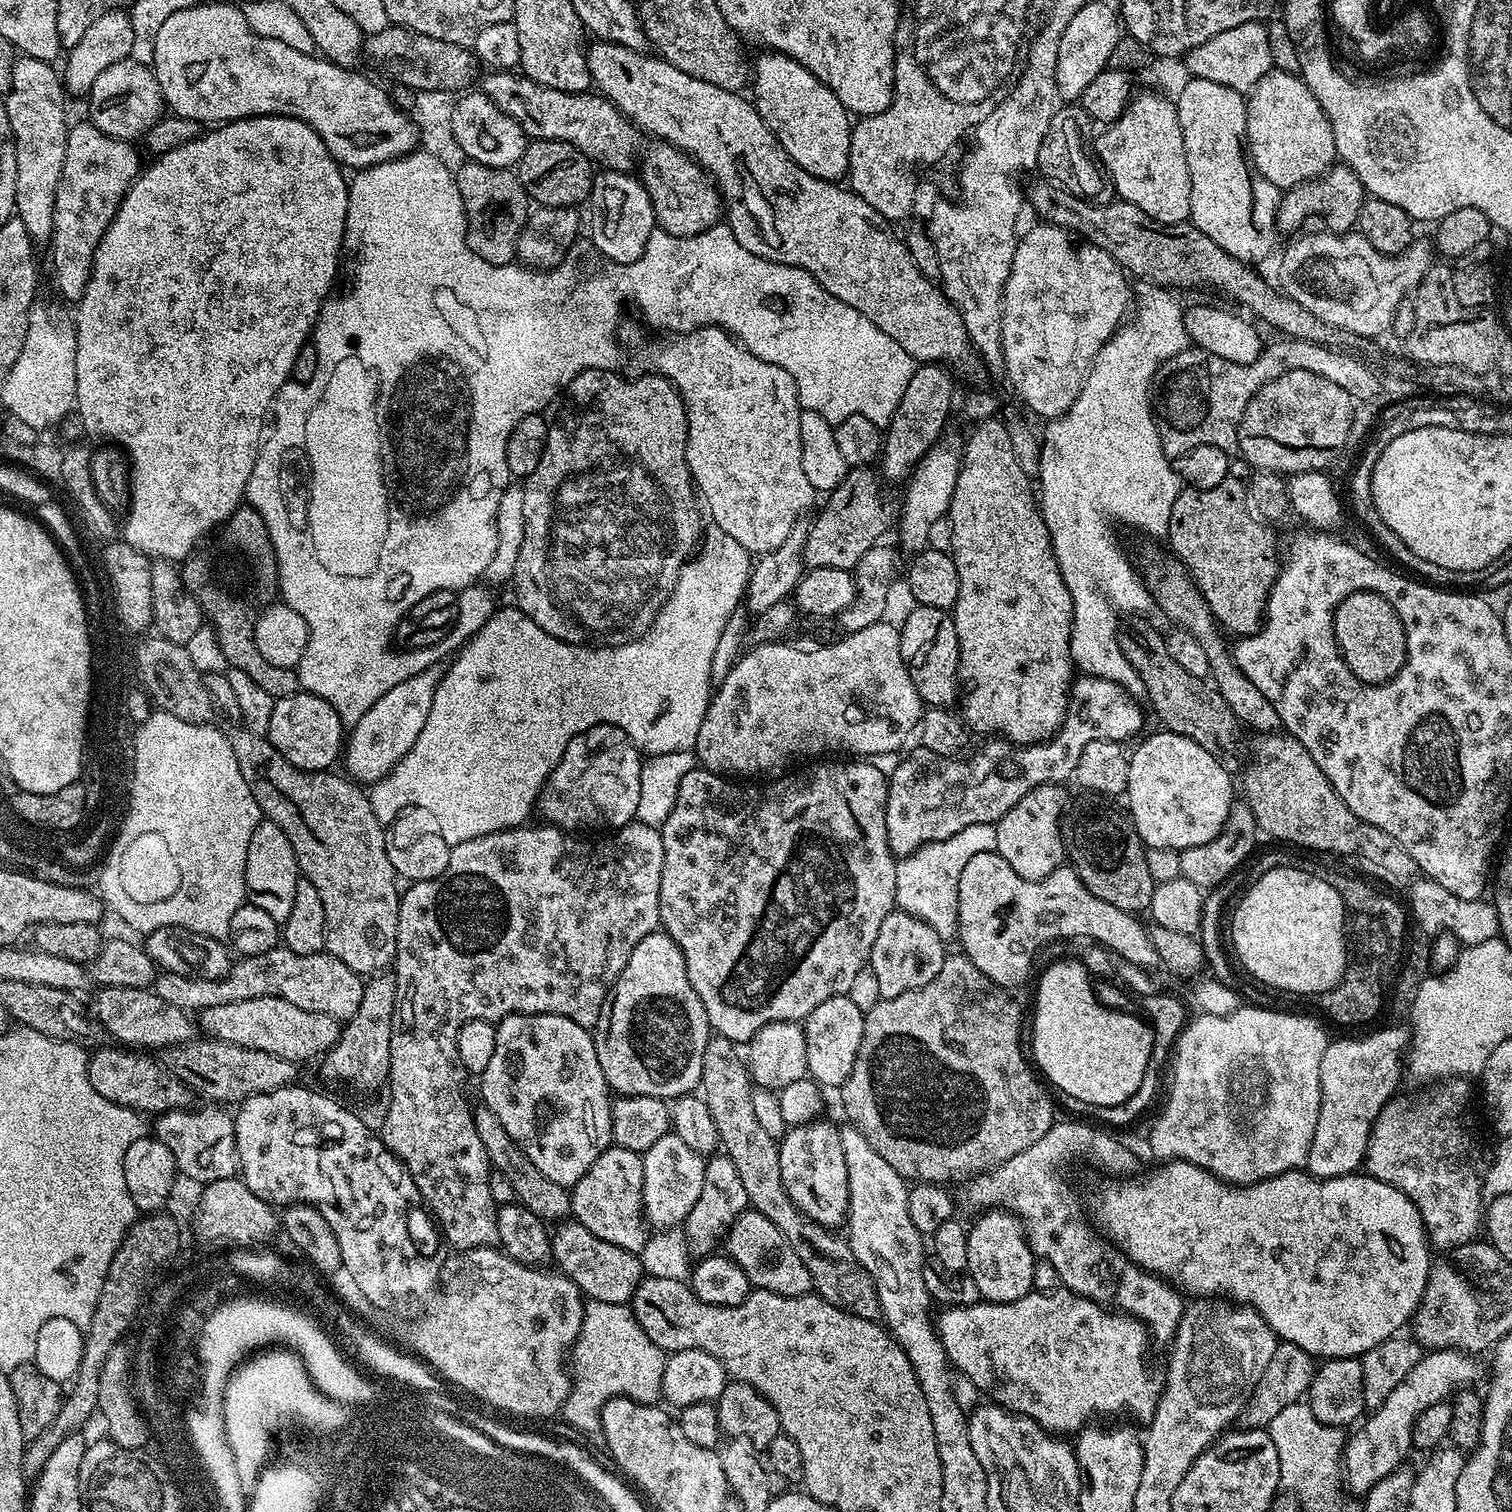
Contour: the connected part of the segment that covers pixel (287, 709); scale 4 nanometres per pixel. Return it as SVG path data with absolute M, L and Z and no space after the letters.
M301 690L277 699L274 714L270 714L267 738L274 746L274 750L278 750L278 754L282 754L282 758L286 758L286 762L307 772L323 772L331 769L335 760L337 763L341 759L342 749L346 744L346 726L340 721L334 706L330 706L330 702L318 698L313 692Z

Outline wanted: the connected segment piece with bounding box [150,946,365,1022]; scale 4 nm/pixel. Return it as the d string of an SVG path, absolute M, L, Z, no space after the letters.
M277 946L266 954L237 959L220 980L186 978L182 974L161 971L150 988L158 998L185 1010L226 1006L226 1002L239 1002L246 998L280 996L286 1002L294 1002L298 1010L326 1014L335 1020L347 1022L358 1014L358 1006L362 1006L364 985L365 981L360 975L338 958L324 952L299 956L294 954L294 950Z

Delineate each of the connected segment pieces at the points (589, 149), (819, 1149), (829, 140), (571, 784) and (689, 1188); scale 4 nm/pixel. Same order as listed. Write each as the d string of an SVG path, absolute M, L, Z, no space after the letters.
M492 70L487 74L489 76L482 85L484 95L493 100L507 116L518 121L525 136L532 140L566 142L608 170L628 172L631 169L642 133L603 96L554 90L512 70Z
M828 1118L814 1120L811 1124L798 1124L785 1131L779 1146L782 1182L786 1186L786 1194L790 1194L796 1209L805 1212L810 1219L824 1228L839 1229L839 1224L841 1227L848 1218L848 1167L846 1154L842 1154L840 1128L832 1125Z
M771 50L754 60L750 96L768 129L778 138L782 150L802 170L820 180L840 182L847 177L852 129L850 113L817 76L797 60Z
M595 724L590 730L578 734L566 746L562 758L553 770L554 784L547 781L540 796L546 796L548 791L547 823L553 828L563 828L565 832L579 833L579 828L604 828L600 830L615 830L636 820L638 810L638 793L642 791L642 774L640 766L642 753L632 739L623 730L613 724Z
M671 1132L654 1142L643 1158L643 1208L647 1225L656 1230L683 1225L690 1210L694 1210L694 1202L698 1202L698 1194L702 1194L705 1157L690 1150L682 1138Z

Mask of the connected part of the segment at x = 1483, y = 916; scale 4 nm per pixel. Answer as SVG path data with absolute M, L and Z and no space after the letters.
M1427 878L1413 880L1407 892L1408 902L1406 901L1406 904L1410 909L1411 919L1413 921L1416 919L1416 924L1422 931L1453 936L1464 946L1497 939L1500 923L1495 903L1488 901L1487 904L1487 899L1484 898L1463 900L1450 894L1446 886L1438 886L1438 882Z

